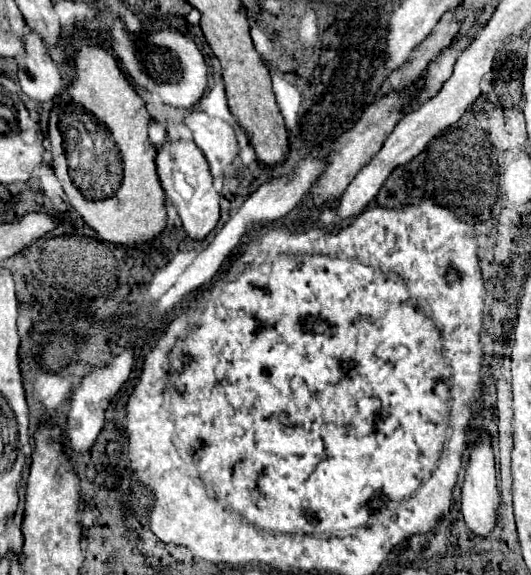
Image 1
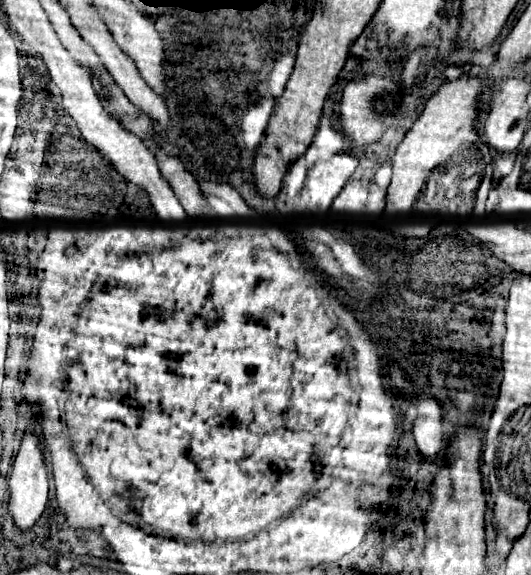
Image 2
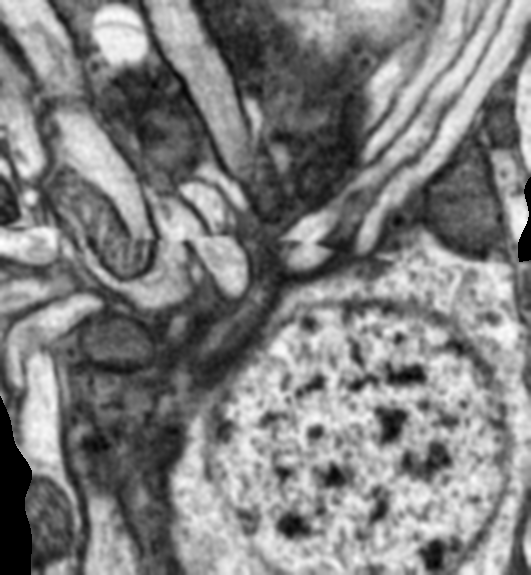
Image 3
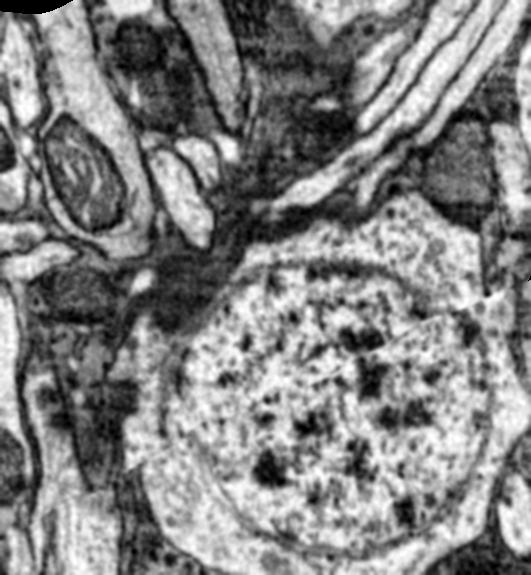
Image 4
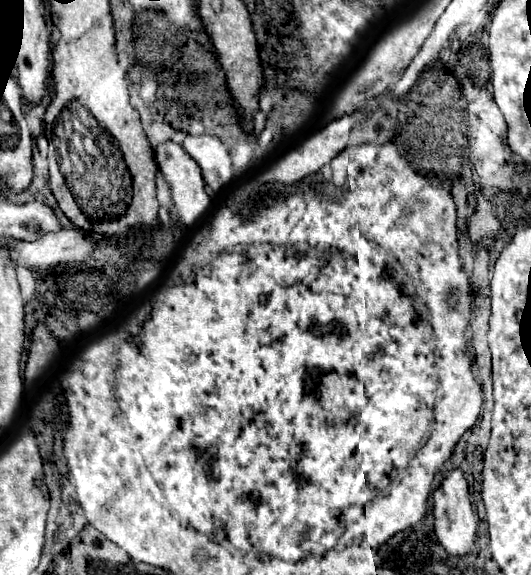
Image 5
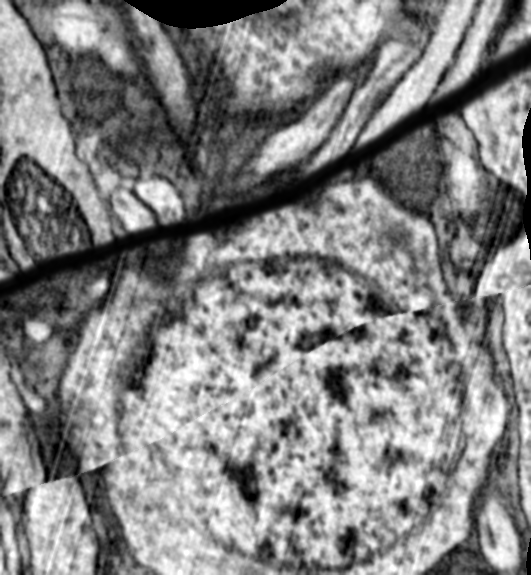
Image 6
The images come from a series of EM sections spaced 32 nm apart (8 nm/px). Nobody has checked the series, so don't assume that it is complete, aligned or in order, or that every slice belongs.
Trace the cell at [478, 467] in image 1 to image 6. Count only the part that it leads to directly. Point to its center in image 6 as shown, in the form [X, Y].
[499, 537]

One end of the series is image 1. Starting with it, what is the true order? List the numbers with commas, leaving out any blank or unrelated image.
1, 2, 3, 4, 5, 6

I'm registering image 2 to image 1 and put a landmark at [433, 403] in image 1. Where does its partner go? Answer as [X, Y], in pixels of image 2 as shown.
[82, 386]

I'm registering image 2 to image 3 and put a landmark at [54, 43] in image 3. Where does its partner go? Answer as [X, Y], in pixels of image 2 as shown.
[479, 7]

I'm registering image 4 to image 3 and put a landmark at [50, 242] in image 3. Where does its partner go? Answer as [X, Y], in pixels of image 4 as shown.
[19, 190]

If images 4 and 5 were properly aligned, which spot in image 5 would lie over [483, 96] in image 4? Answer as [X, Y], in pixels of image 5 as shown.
[457, 55]

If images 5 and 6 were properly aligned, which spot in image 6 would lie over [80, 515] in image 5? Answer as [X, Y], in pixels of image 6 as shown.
[129, 553]

